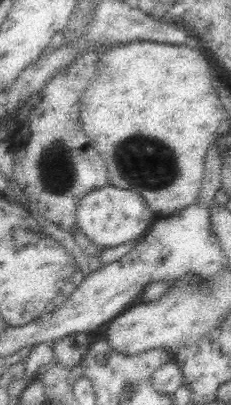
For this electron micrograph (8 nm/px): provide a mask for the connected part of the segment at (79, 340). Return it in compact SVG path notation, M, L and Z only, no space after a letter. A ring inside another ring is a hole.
M71 333L61 337L52 345L53 359L77 372L79 363L83 355L86 355L94 337L87 333Z

